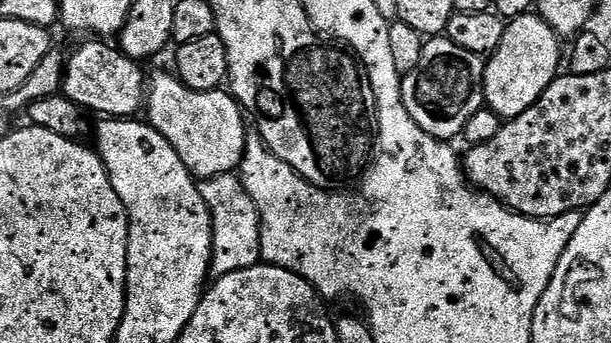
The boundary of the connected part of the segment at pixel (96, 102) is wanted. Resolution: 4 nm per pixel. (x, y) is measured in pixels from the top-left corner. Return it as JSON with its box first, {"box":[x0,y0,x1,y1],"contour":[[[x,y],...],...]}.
{"box":[61,40,148,119],"contour":[[[86,40],[82,47],[74,55],[65,59],[65,74],[62,78],[61,93],[66,95],[77,106],[83,106],[87,112],[93,112],[98,116],[106,118],[128,118],[133,119],[134,114],[143,109],[148,97],[148,74],[141,70],[139,63],[124,53],[117,45],[109,46],[106,40]]]}

